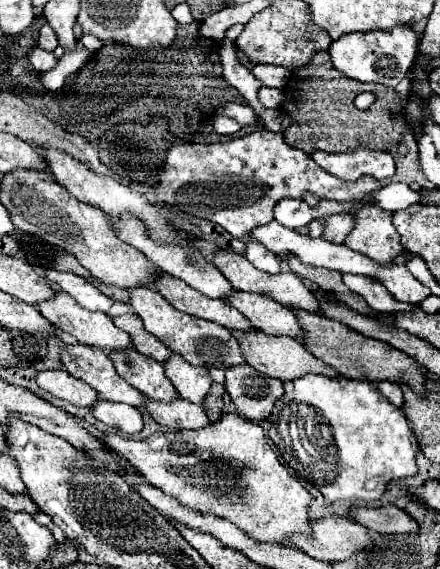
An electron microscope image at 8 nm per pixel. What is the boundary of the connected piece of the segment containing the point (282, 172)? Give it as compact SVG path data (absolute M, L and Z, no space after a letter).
M266 128L230 142L170 142L158 180L154 188L158 202L210 220L234 238L248 236L254 228L272 222L272 208L280 198L302 198L304 192L312 192L326 200L352 202L380 190L378 180L370 176L362 176L358 182L346 182L324 172L302 150L290 148L282 133Z

